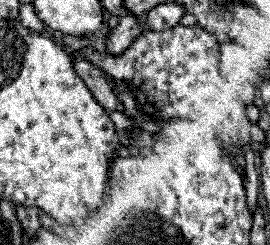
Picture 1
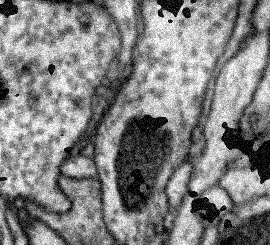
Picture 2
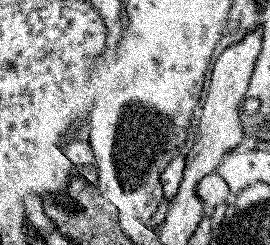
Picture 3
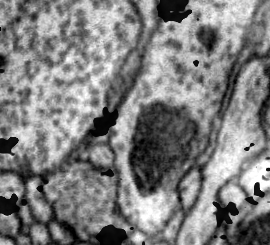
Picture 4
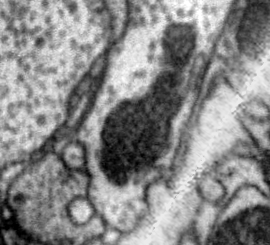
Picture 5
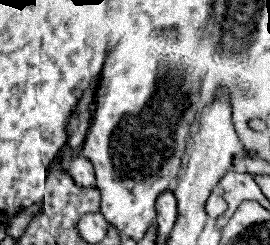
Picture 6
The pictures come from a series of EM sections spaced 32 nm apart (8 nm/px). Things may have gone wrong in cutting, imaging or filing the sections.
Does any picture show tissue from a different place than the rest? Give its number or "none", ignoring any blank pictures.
1

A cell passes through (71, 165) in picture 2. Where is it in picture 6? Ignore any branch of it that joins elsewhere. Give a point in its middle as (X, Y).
(82, 171)

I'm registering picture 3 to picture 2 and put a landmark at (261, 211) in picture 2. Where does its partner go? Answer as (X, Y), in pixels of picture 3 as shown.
(257, 197)

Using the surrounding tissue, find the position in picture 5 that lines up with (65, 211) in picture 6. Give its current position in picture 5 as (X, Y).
(55, 192)

